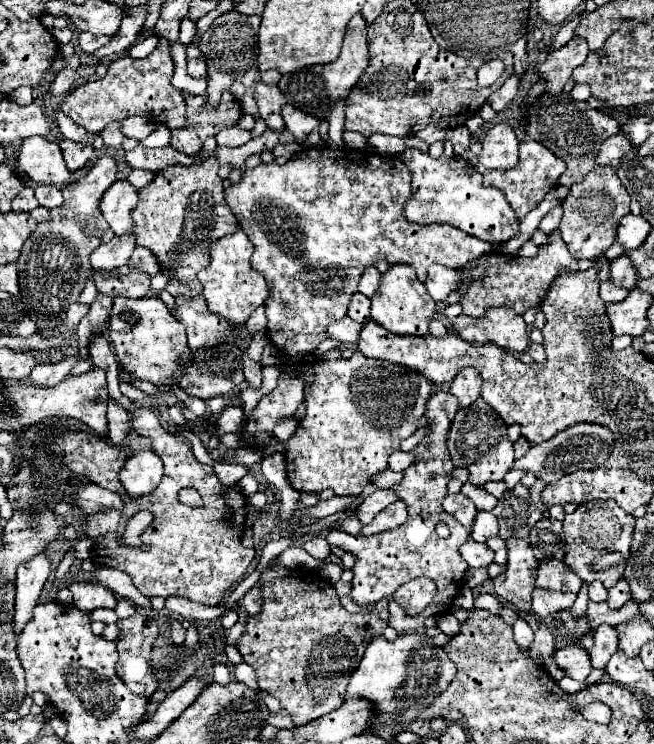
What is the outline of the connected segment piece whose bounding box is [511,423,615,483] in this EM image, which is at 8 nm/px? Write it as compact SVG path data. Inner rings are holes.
M579 423L579 425L569 427L567 431L561 431L547 443L533 445L523 457L515 459L511 469L531 471L531 473L535 473L537 479L543 479L545 483L553 483L569 473L575 473L577 469L597 467L599 463L603 463L607 459L607 453L611 453L613 445L615 443L613 443L611 431L607 431L607 427L595 425L595 423Z

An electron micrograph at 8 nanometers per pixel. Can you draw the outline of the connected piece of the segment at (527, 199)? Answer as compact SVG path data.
M529 139L529 141L519 143L519 163L507 171L501 171L501 169L485 171L483 173L483 185L501 189L505 193L509 205L513 207L517 219L521 221L529 211L533 211L543 201L543 197L549 193L549 189L553 189L557 185L557 179L563 173L565 173L565 163L559 157L555 157L541 143Z

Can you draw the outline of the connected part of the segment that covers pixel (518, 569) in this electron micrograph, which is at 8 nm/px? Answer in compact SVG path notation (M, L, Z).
M507 539L507 571L493 579L495 595L507 603L513 603L521 613L531 611L531 591L535 585L537 559L529 543L519 539Z

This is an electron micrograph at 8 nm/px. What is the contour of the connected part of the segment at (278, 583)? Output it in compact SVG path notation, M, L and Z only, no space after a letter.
M277 557L271 559L257 581L263 593L261 611L247 617L245 631L235 645L243 661L255 669L259 689L279 699L297 727L315 721L343 705L349 677L359 667L365 647L373 637L383 635L383 629L387 627L387 599L377 601L371 611L349 613L341 607L335 587L327 579L315 575L319 573L307 569L287 569Z

